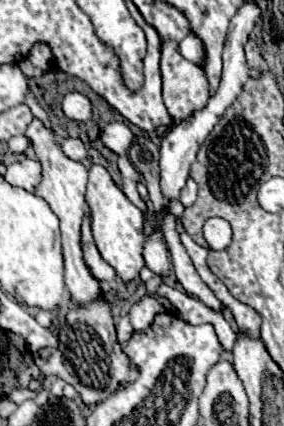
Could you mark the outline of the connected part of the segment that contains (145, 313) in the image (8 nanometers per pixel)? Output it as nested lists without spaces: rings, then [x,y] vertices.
[[[145,294],[141,300],[137,300],[129,314],[131,314],[131,326],[135,330],[143,330],[153,322],[153,316],[159,312],[171,312],[171,304],[167,298],[155,298],[153,294]]]

